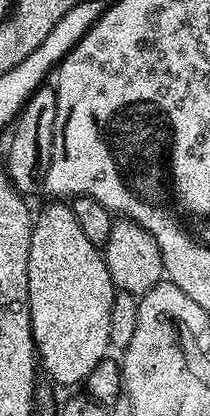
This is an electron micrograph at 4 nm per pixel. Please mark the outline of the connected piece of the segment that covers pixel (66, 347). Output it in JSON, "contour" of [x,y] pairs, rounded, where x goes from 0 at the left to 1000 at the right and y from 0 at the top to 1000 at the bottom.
{"contour":[[[243,486],[205,512],[162,522],[138,582],[138,745],[148,800],[181,873],[243,913],[281,923],[376,923],[514,853],[519,745],[538,745],[552,688],[519,668],[476,589],[424,582],[348,514],[333,488]]]}

